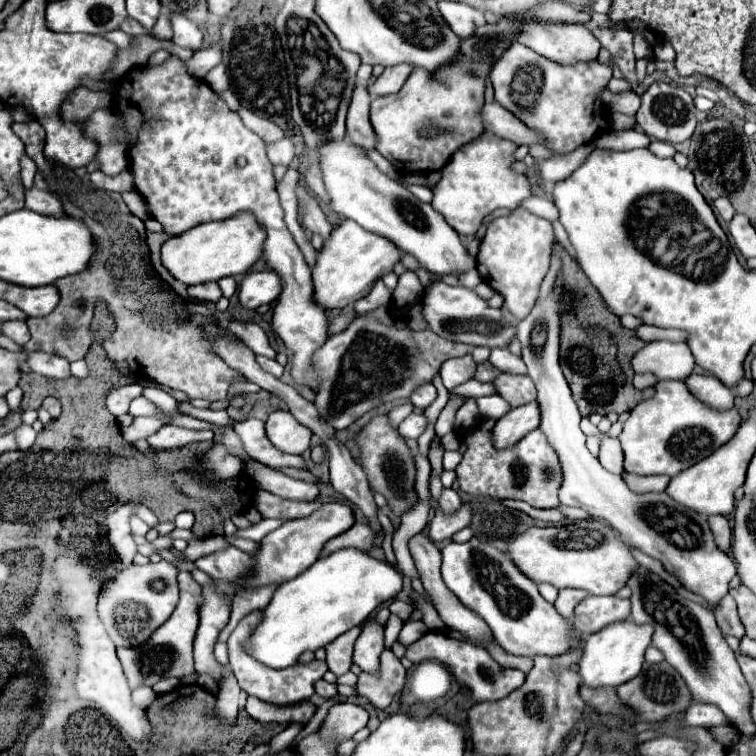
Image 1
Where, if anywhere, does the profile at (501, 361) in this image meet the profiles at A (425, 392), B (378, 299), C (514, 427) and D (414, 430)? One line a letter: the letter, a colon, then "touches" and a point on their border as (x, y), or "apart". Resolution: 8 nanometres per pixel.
A: apart
B: apart
C: apart
D: apart

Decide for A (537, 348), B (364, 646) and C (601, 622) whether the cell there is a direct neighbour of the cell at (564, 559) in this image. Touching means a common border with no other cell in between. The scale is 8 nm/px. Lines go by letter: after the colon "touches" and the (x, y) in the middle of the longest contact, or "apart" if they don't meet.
A: touches (617, 533)
B: apart
C: touches (602, 595)

